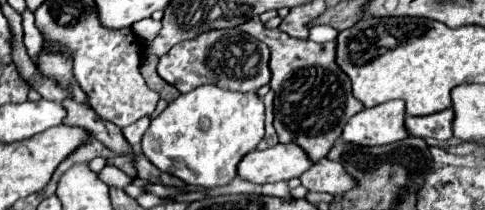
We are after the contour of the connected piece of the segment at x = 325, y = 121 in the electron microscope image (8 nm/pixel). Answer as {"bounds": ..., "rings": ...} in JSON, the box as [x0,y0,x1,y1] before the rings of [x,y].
{"bounds":[239,17,363,163],"rings":[[[259,17],[239,25],[241,31],[257,37],[271,49],[271,89],[275,91],[275,131],[279,143],[299,145],[313,163],[327,157],[331,145],[341,137],[347,121],[363,109],[351,95],[351,81],[335,63],[335,41],[313,43],[289,37],[281,29],[267,29]]]}

